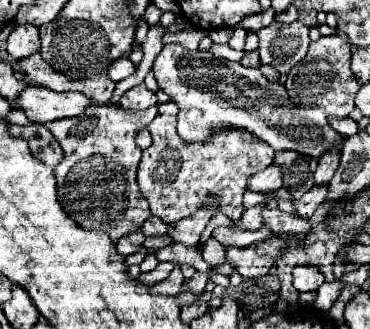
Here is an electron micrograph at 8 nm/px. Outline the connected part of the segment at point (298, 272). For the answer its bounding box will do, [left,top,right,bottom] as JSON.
[293,267,325,291]

